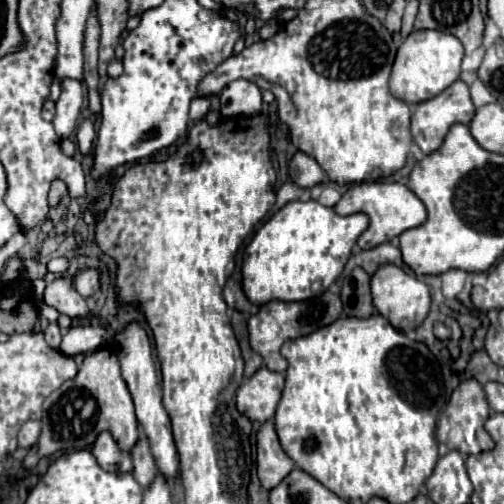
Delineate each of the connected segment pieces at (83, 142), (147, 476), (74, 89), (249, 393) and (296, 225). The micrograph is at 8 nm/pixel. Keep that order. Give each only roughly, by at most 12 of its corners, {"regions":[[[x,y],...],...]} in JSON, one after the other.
{"regions":[[[87,118],[79,124],[77,146],[81,154],[93,148],[95,128]],[[145,436],[133,446],[135,480],[141,488],[157,476]],[[61,78],[53,126],[71,138],[83,102],[83,86]],[[261,366],[239,390],[249,420],[275,416],[285,376]],[[287,202],[243,252],[253,304],[319,296],[369,220]]]}

